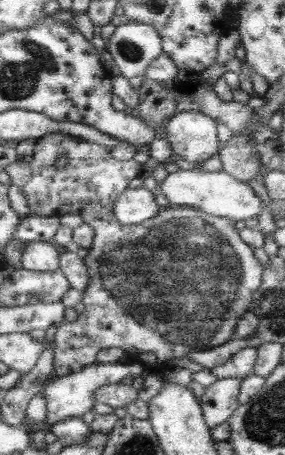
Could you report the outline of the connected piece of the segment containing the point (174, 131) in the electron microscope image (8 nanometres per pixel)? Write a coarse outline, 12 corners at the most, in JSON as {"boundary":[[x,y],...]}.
{"boundary":[[201,110],[174,114],[167,140],[201,163],[222,147],[216,119]]}

